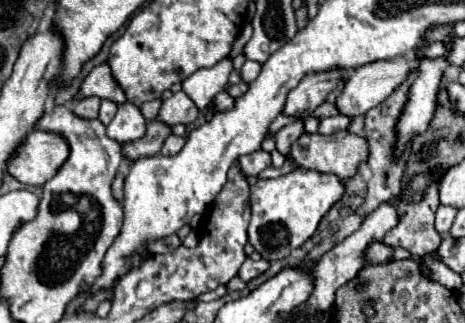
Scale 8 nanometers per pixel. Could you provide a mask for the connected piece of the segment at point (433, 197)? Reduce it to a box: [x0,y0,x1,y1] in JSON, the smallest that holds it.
[383,184,441,256]

